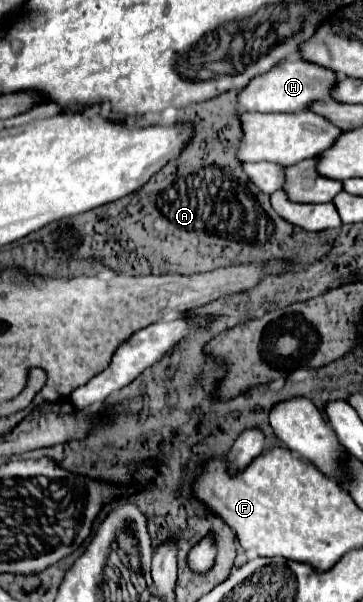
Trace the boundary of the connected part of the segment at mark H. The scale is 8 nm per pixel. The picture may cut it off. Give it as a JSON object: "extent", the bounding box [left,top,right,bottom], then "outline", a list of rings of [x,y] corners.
{"extent":[238,59,336,113],"outline":[[[288,59],[284,63],[274,65],[264,75],[254,77],[238,95],[238,105],[242,111],[280,111],[280,113],[292,113],[306,109],[310,101],[322,99],[324,93],[330,95],[332,87],[336,85],[336,75],[330,69],[324,69],[320,65],[302,61],[302,59]]]}

